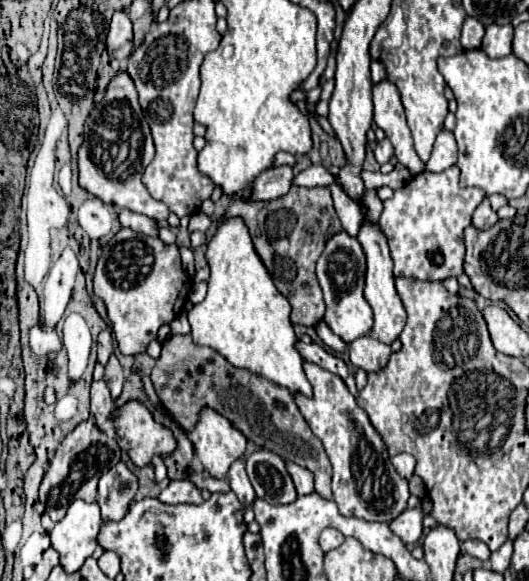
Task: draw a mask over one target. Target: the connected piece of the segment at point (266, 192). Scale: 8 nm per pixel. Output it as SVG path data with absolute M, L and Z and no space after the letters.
M277 166L261 172L253 184L253 198L255 200L275 200L285 196L293 186L293 170L289 166Z

